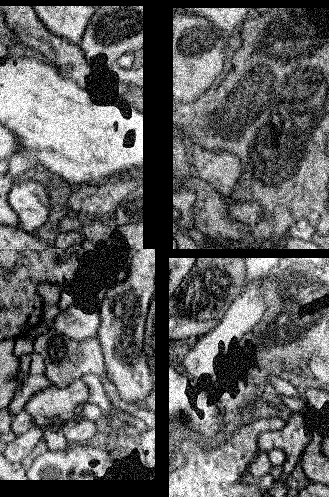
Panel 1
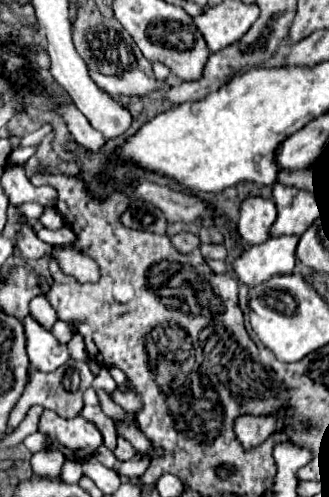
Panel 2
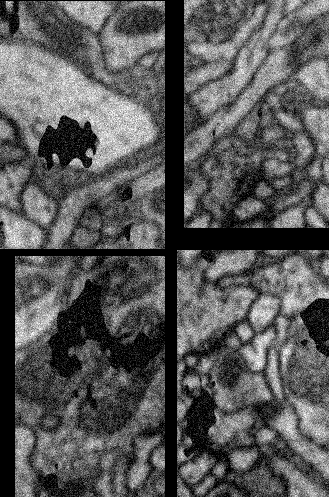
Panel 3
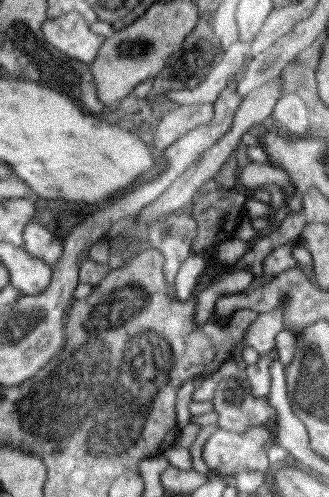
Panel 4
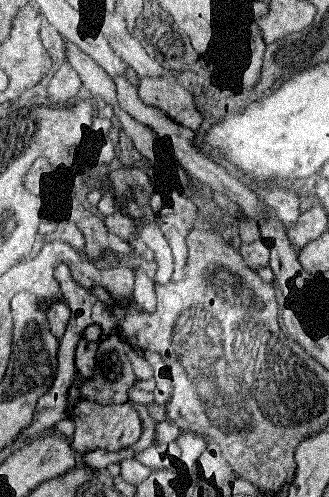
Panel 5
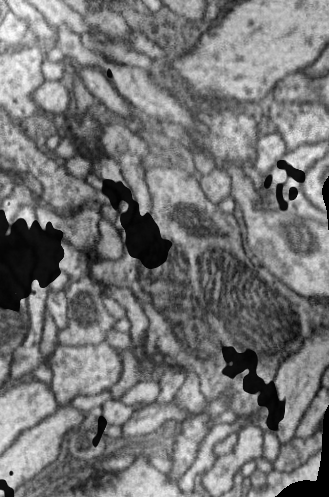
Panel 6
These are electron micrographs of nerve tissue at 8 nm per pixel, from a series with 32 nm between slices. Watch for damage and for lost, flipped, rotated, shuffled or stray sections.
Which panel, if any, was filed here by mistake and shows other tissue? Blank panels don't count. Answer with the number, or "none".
none

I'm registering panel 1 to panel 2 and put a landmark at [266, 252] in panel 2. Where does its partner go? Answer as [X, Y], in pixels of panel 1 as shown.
[17, 240]

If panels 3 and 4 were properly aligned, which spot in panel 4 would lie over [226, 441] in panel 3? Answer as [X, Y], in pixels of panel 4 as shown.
[238, 462]

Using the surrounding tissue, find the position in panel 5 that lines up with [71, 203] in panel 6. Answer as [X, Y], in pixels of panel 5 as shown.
[110, 260]

